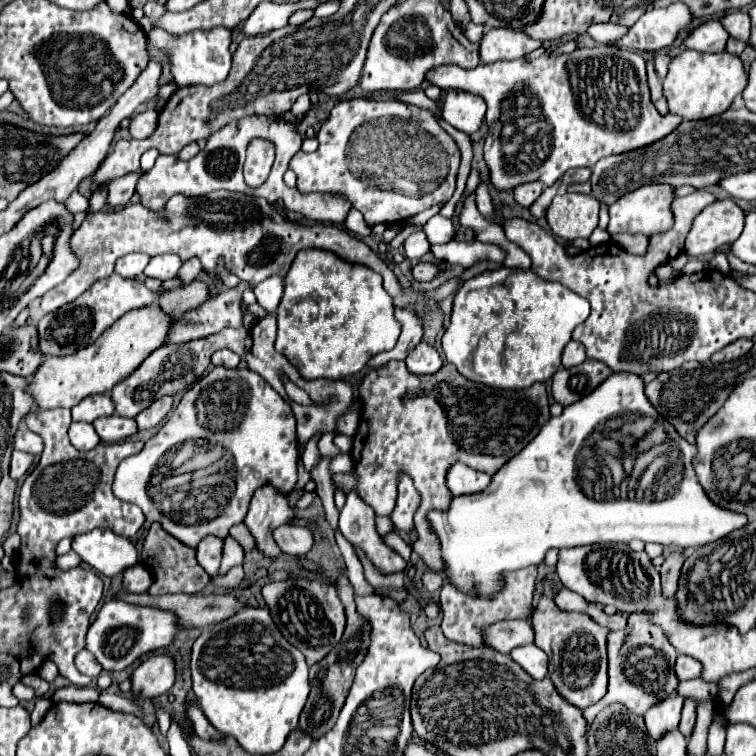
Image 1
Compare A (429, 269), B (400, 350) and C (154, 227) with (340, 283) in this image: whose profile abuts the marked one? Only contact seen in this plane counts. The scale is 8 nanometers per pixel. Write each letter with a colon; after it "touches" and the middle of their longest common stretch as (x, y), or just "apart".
A: apart
B: touches (395, 342)
C: touches (335, 255)

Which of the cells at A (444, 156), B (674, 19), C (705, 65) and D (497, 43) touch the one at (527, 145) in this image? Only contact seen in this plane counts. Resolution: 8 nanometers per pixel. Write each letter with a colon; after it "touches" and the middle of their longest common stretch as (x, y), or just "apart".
A: apart
B: touches (628, 48)
C: touches (668, 109)
D: touches (502, 60)

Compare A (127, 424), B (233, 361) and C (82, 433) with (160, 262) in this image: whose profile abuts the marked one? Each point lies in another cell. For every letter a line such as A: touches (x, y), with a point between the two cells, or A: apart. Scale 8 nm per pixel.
A: apart
B: apart
C: apart

